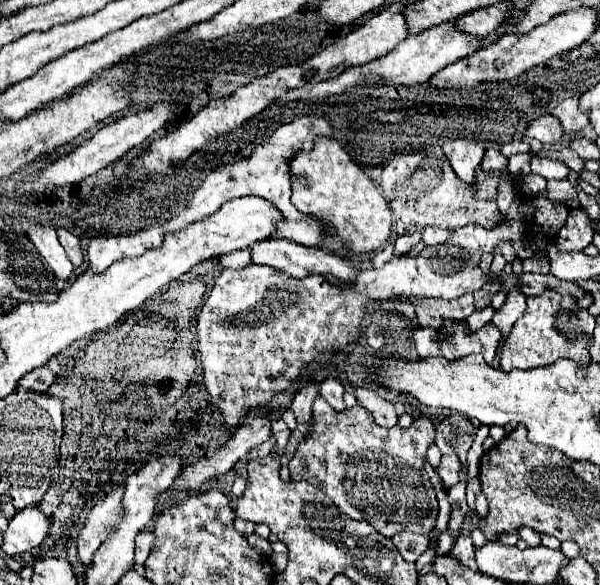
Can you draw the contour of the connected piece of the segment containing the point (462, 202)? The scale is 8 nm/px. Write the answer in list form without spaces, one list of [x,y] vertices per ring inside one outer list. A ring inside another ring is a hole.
[[[430,146],[418,154],[398,154],[396,162],[388,162],[384,166],[380,185],[373,181],[372,184],[380,190],[388,204],[388,210],[392,212],[392,230],[395,231],[396,226],[396,234],[422,232],[426,226],[456,230],[466,224],[478,224],[482,228],[494,228],[500,220],[496,202],[474,200],[474,190],[456,178],[440,146]]]

